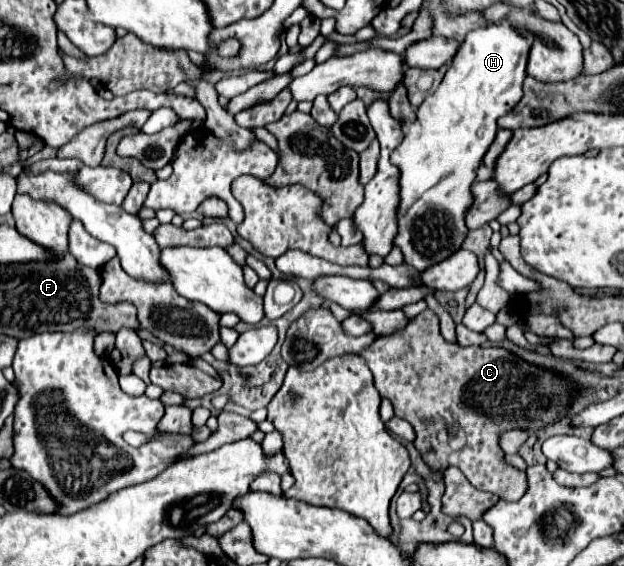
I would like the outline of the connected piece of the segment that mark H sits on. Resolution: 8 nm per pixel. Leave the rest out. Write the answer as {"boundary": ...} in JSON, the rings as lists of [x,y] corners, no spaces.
{"boundary":[[[493,22],[485,28],[477,28],[465,36],[461,48],[453,56],[447,74],[443,76],[439,88],[433,96],[417,110],[417,120],[405,128],[405,138],[401,146],[391,154],[391,162],[401,170],[401,202],[399,202],[399,234],[393,240],[401,248],[405,262],[415,266],[419,272],[435,262],[441,262],[453,254],[465,240],[465,210],[471,206],[471,182],[475,180],[475,168],[481,156],[487,152],[489,144],[497,132],[497,120],[505,116],[521,100],[525,66],[529,56],[531,40],[527,40],[509,22]]]}

